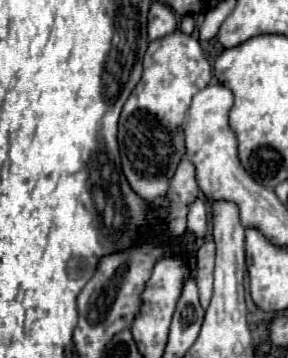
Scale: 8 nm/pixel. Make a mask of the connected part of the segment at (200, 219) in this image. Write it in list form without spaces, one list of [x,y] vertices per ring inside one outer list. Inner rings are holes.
[[[195,199],[189,203],[189,213],[187,213],[187,225],[197,233],[197,237],[207,235],[207,205],[201,199]]]

